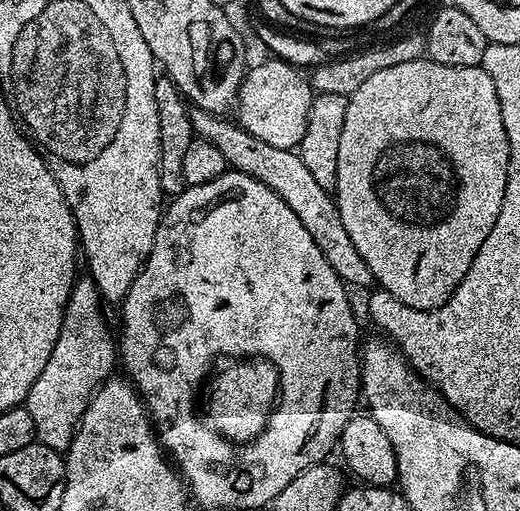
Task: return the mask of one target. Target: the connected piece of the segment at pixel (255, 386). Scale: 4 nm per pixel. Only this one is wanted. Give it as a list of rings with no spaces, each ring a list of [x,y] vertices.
[[[233,360],[222,366],[225,367],[221,371],[218,369],[208,379],[209,399],[206,402],[204,399],[203,402],[204,417],[207,419],[208,425],[212,426],[214,432],[221,435],[222,438],[234,444],[252,442],[254,438],[261,435],[263,428],[269,423],[269,415],[273,413],[275,403],[279,398],[277,367],[264,360]]]

